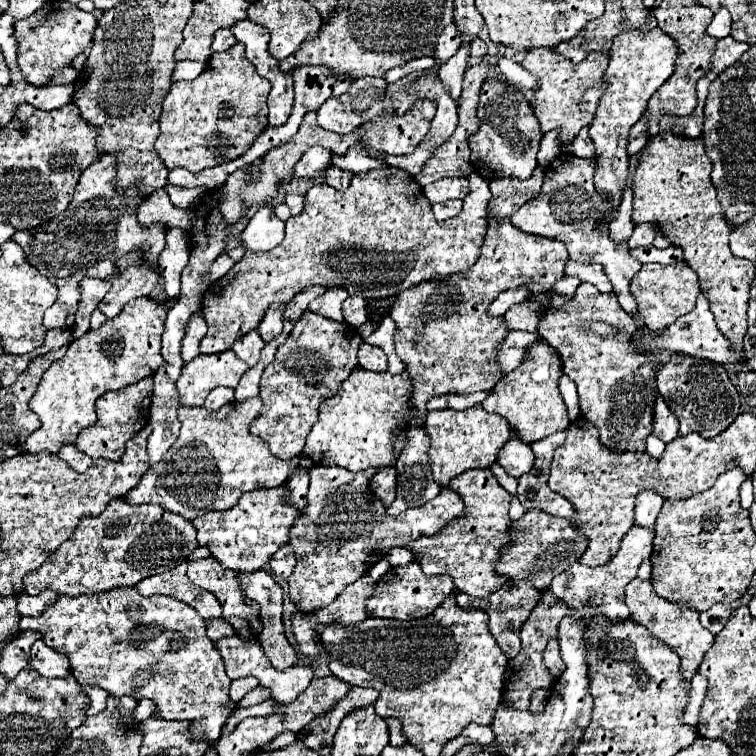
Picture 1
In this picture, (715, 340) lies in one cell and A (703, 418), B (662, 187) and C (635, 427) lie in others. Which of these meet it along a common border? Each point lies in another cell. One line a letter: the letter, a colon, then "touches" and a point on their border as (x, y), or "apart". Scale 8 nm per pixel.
A: touches (699, 357)
B: touches (719, 329)
C: touches (642, 347)

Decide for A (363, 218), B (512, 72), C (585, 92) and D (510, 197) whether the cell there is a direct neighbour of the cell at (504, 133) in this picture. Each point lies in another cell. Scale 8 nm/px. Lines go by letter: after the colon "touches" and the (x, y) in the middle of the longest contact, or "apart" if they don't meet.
A: touches (481, 176)
B: touches (513, 85)
C: touches (535, 116)
D: touches (515, 177)

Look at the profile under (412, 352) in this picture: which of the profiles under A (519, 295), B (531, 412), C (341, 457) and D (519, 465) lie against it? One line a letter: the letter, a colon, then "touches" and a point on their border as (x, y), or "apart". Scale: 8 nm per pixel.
A: touches (499, 294)
B: touches (497, 382)
C: touches (411, 396)
D: apart

